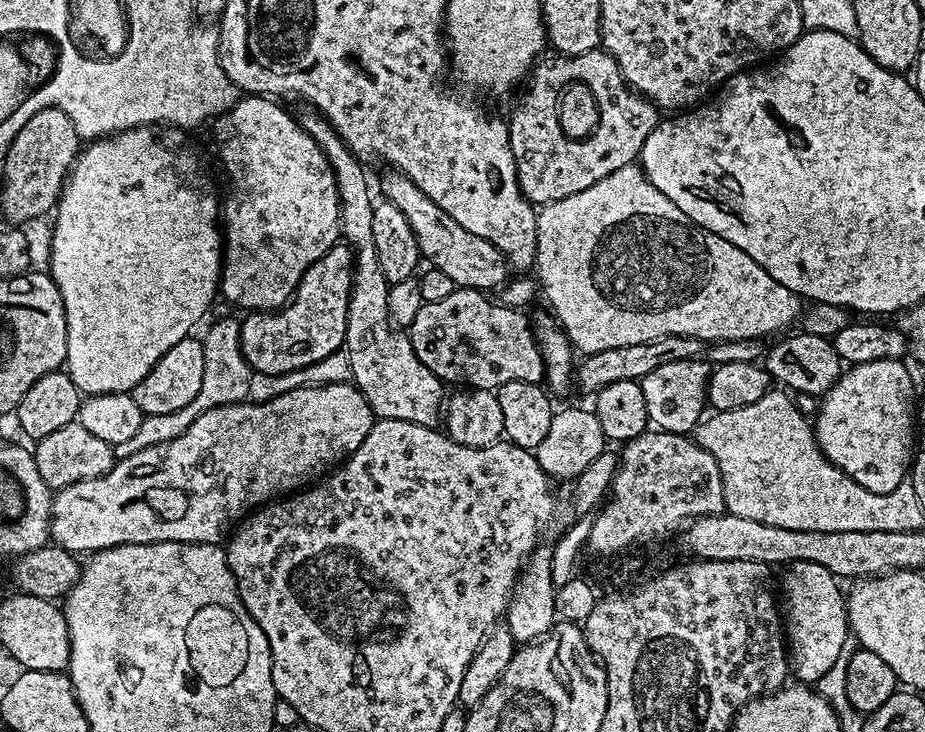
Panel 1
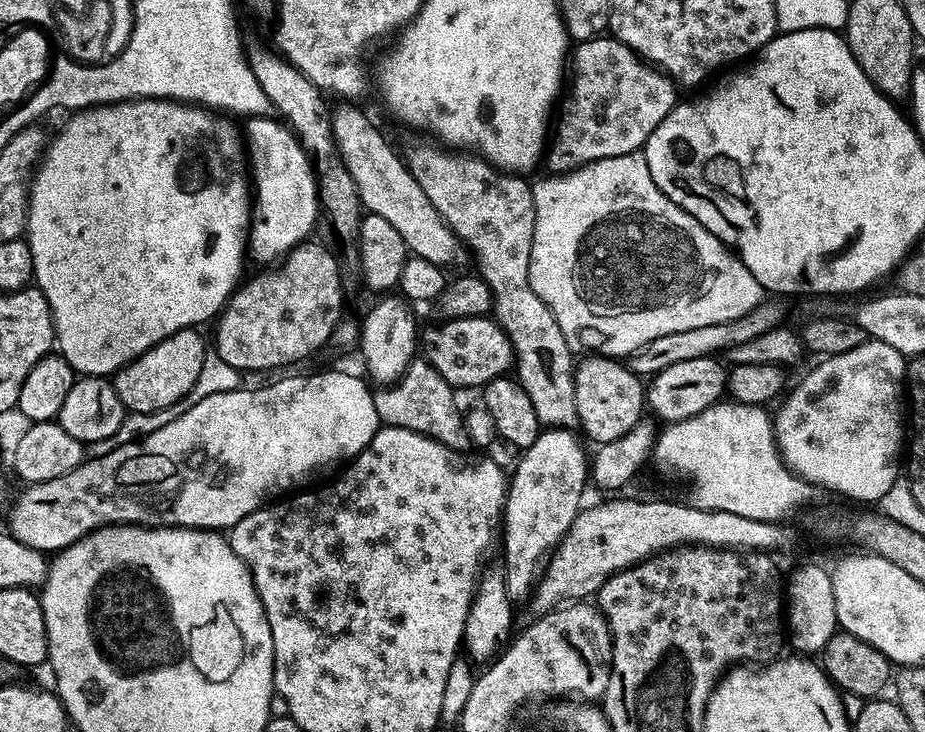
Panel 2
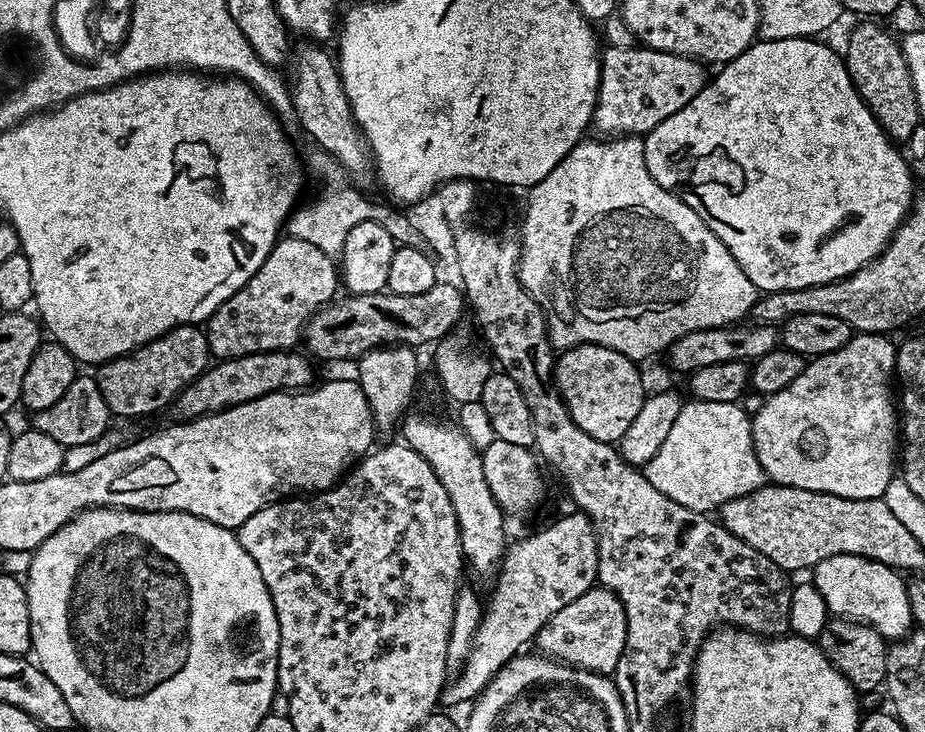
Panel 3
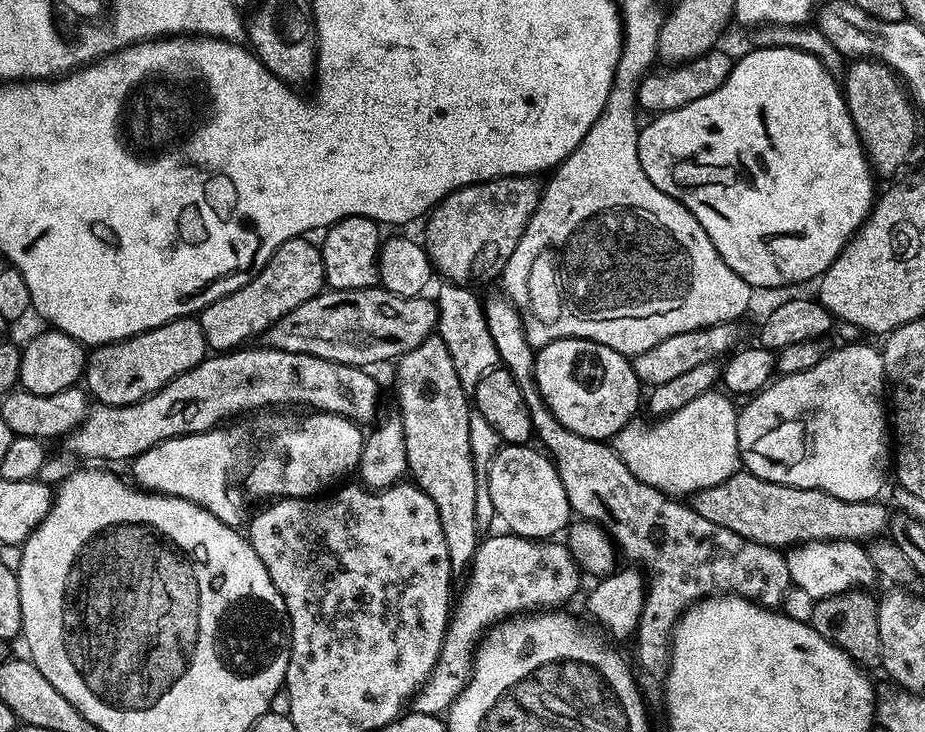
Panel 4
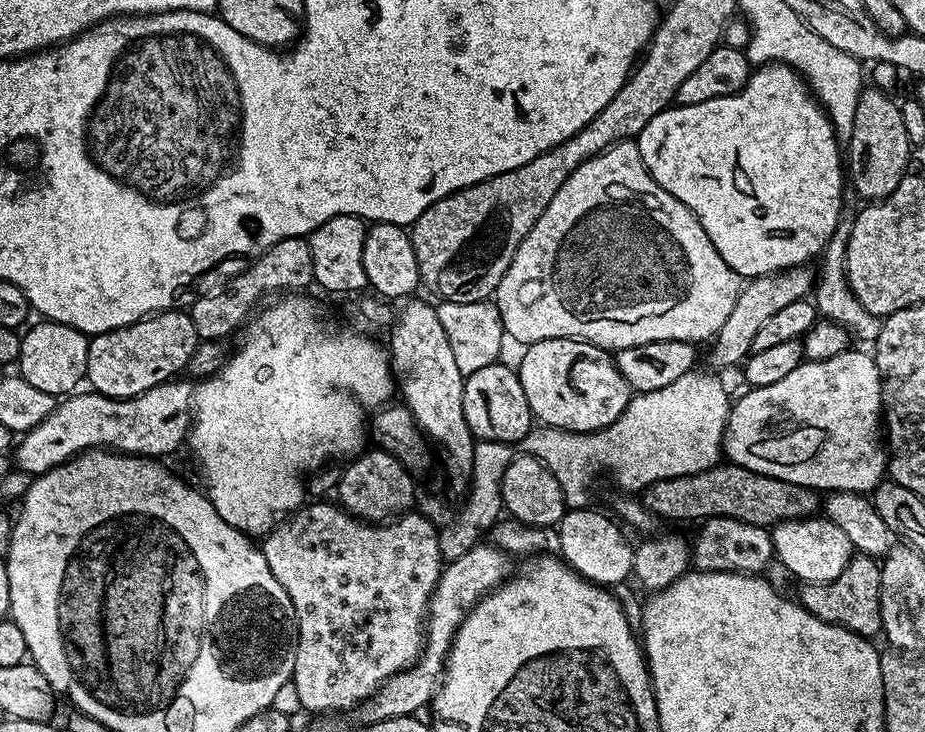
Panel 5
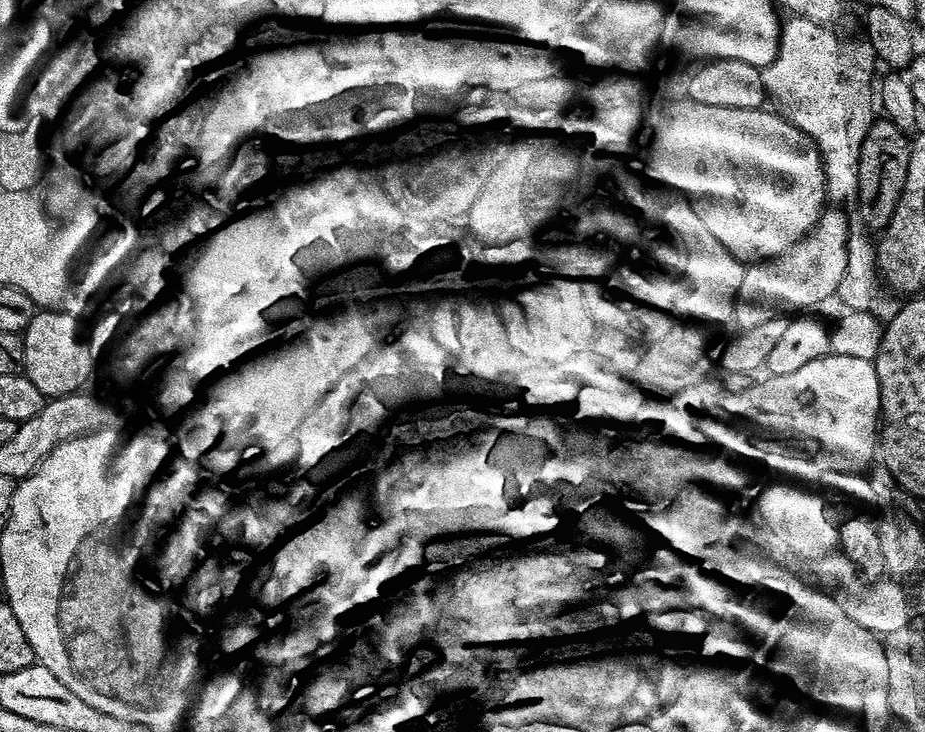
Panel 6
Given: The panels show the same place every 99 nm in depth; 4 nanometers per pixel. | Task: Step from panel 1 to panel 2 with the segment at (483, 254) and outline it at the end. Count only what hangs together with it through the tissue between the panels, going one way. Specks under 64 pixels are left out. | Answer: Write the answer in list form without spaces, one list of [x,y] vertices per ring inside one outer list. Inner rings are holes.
[[[340,106],[331,113],[332,133],[336,139],[336,150],[346,162],[346,170],[354,178],[354,186],[358,186],[358,198],[365,213],[386,218],[398,234],[402,234],[402,242],[406,242],[409,253],[418,258],[426,258],[426,262],[434,262],[442,269],[448,264],[460,264],[469,259],[469,249],[464,247],[463,240],[457,240],[448,223],[438,214],[438,210],[426,198],[422,186],[414,178],[407,166],[405,157],[392,149],[392,144],[368,121],[367,116],[358,106]]]

